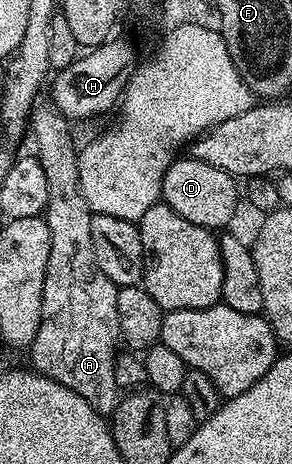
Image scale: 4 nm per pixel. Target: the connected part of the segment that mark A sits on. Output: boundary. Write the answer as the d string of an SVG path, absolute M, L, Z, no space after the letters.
M52 104L32 107L30 132L32 128L32 138L36 141L34 156L43 165L48 184L48 209L42 216L50 228L50 260L46 264L46 280L42 288L42 316L30 347L30 366L35 373L44 374L78 392L78 396L82 396L82 400L86 400L86 404L90 404L98 413L111 416L122 397L120 385L114 380L114 364L122 342L118 324L118 287L110 280L110 276L106 276L106 272L102 272L102 268L98 268L98 260L94 256L94 240L90 240L93 212L86 204L86 196L82 196L80 191L78 146L72 143L68 126L69 119Z

